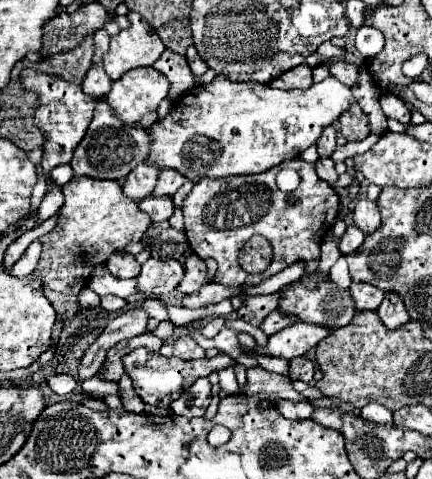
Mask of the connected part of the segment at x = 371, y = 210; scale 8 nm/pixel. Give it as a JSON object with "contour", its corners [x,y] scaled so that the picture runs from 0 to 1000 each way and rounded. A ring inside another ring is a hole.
{"contour":[[[852,413],[829,418],[815,447],[819,447],[819,468],[843,484],[843,493],[856,493],[880,476],[880,443],[870,422],[856,422]]]}

